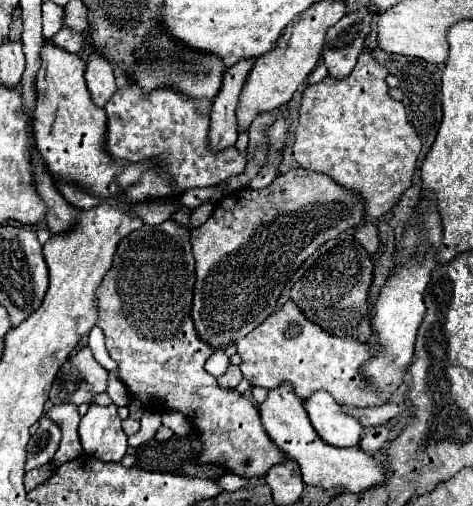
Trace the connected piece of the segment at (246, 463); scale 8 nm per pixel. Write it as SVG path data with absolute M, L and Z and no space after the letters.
M144 224L138 232L126 236L114 256L112 268L106 272L102 284L96 288L96 326L102 328L110 358L118 364L120 376L128 392L152 410L178 410L202 434L204 450L200 462L226 466L232 474L242 478L264 476L272 466L286 462L288 456L274 446L260 422L260 412L254 404L234 390L222 390L216 378L204 370L206 358L214 352L206 342L196 336L190 310L194 288L194 258L188 234L158 234L158 228Z

